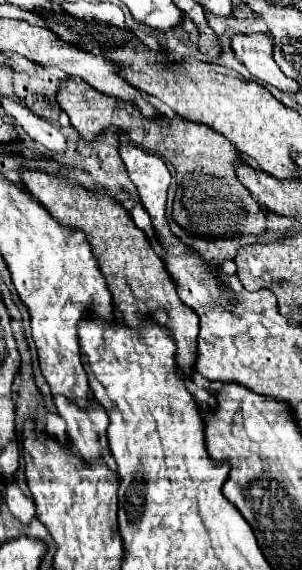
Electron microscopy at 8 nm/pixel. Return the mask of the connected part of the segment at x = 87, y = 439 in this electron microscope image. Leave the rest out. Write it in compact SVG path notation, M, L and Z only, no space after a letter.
M54 397L54 405L58 409L58 415L66 421L70 443L74 449L78 449L86 463L108 457L110 445L106 431L110 421L98 403L90 403L88 409L76 409L76 405L64 401L64 397Z

